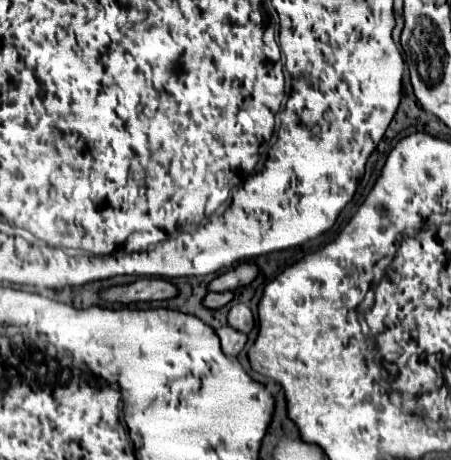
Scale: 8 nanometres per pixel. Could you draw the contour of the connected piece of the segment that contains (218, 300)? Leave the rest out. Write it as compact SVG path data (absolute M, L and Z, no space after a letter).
M209 292L207 298L205 298L205 304L207 304L209 308L221 308L221 306L225 306L227 302L231 302L233 296L235 296L233 292Z

